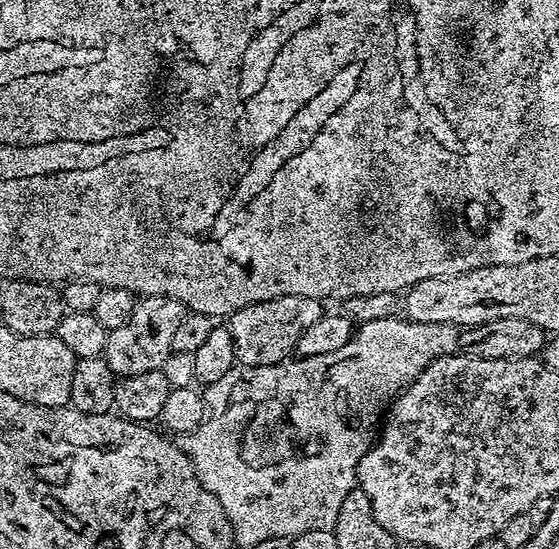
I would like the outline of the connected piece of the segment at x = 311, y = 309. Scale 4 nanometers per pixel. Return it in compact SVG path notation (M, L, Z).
M279 295L275 299L267 299L263 303L251 303L239 311L235 311L227 318L227 328L231 331L231 337L235 343L235 355L238 362L251 367L267 367L279 365L282 361L290 360L296 354L299 338L312 327L319 323L323 316L322 302L316 297L304 297L303 295Z

